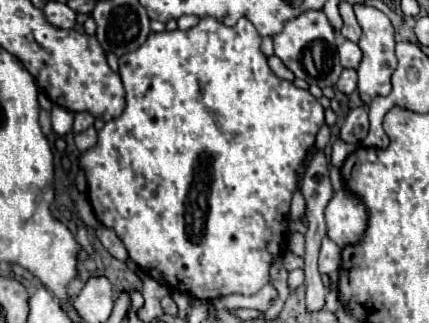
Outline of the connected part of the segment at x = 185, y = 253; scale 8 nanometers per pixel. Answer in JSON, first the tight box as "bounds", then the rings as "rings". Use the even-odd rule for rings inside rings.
{"bounds":[80,17,324,301],"rings":[[[204,17],[200,23],[192,29],[206,29],[210,37],[206,37],[206,47],[200,55],[200,63],[196,67],[202,67],[200,71],[192,71],[192,39],[188,39],[188,31],[162,31],[148,35],[148,39],[136,49],[130,51],[128,55],[120,57],[120,77],[126,89],[126,107],[118,119],[108,121],[100,131],[98,131],[98,143],[88,149],[80,157],[80,165],[86,173],[88,179],[88,199],[94,209],[96,219],[104,225],[114,229],[114,233],[122,239],[122,243],[128,249],[130,259],[150,277],[162,279],[172,291],[178,293],[188,293],[198,299],[212,301],[220,295],[254,295],[258,293],[266,283],[268,283],[268,269],[274,259],[278,257],[284,247],[286,247],[286,217],[290,211],[290,199],[292,199],[292,189],[296,187],[296,173],[310,151],[310,147],[316,141],[316,133],[324,125],[324,109],[318,103],[316,97],[312,97],[306,89],[296,87],[292,81],[284,81],[272,73],[268,67],[266,55],[260,51],[262,37],[256,31],[256,27],[248,19],[240,19],[234,27],[226,27],[218,19]],[[188,67],[190,67],[190,97],[186,95],[186,77],[188,77]]]}

